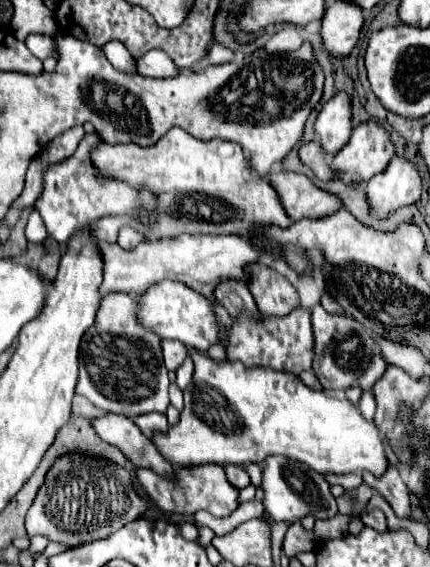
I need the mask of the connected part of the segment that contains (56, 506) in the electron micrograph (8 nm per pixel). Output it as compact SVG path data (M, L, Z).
M69 453L53 461L45 483L25 517L27 535L43 535L49 541L79 547L105 539L147 511L149 503L137 495L129 469L103 457Z

